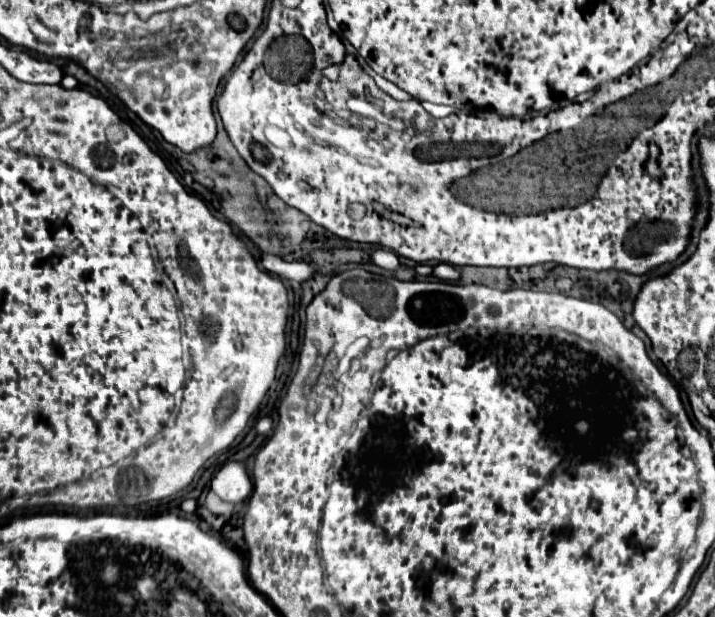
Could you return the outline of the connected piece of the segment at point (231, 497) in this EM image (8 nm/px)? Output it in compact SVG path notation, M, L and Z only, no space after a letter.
M231 461L227 465L223 465L215 477L211 479L211 491L225 503L243 503L249 499L251 495L251 479L245 471L243 463Z

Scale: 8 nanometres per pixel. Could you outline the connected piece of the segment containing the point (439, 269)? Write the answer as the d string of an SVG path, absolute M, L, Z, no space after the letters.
M437 265L435 267L435 277L443 279L443 281L459 281L461 271L457 267L451 267L451 265Z

